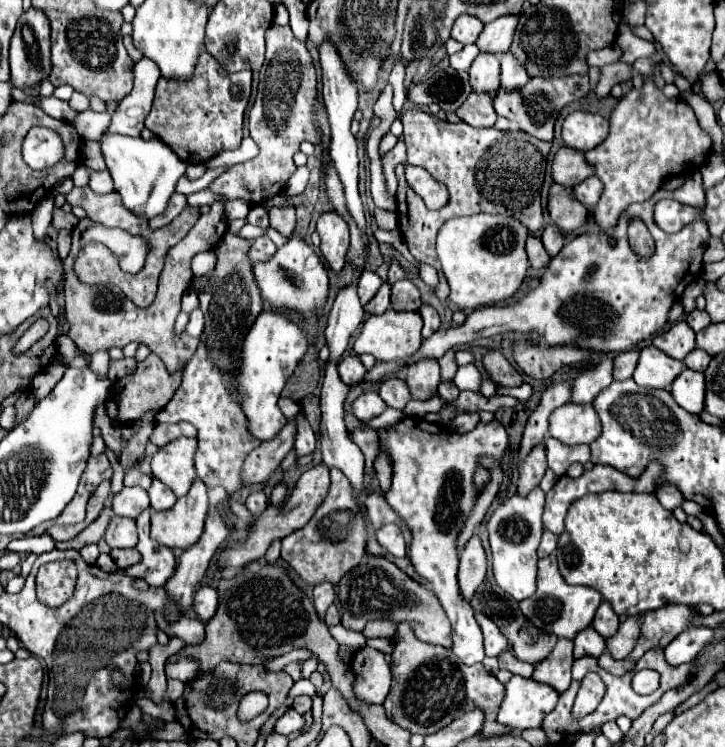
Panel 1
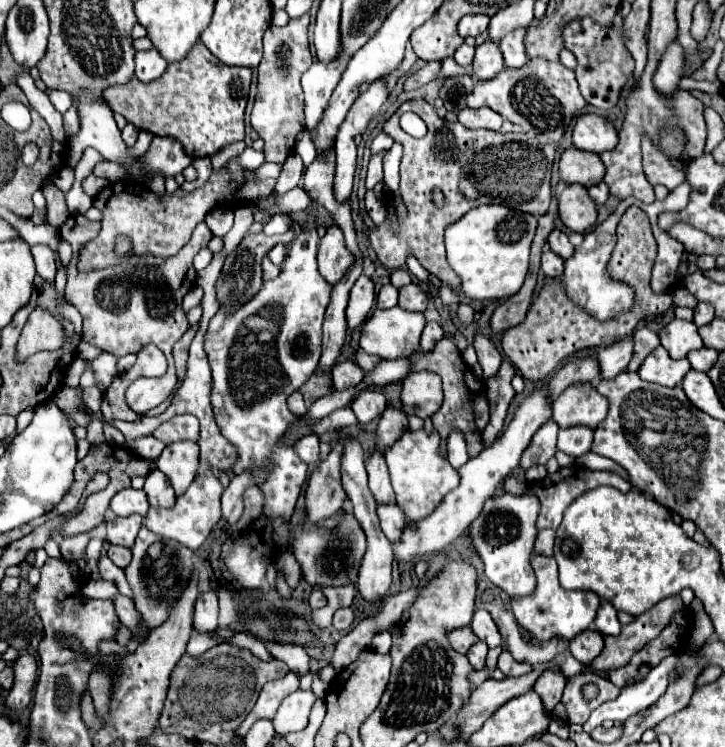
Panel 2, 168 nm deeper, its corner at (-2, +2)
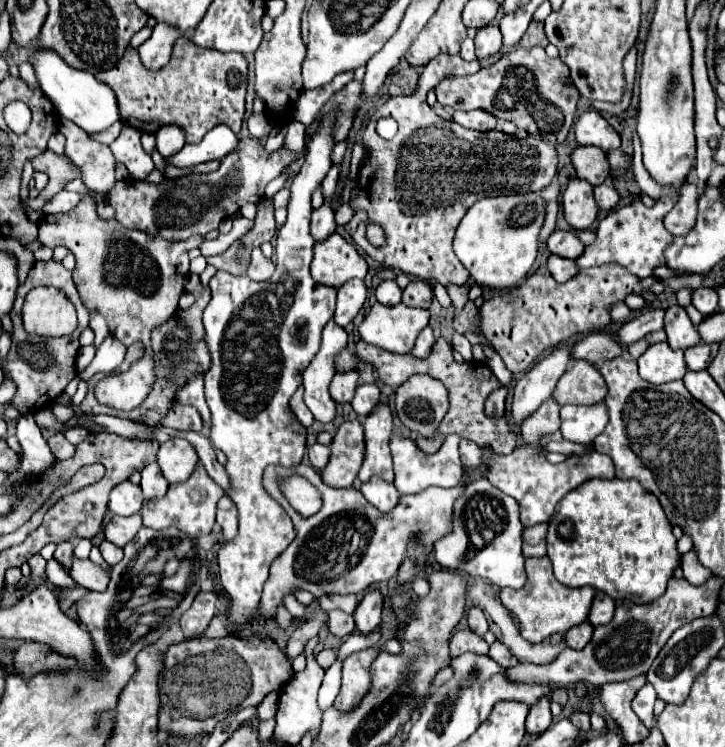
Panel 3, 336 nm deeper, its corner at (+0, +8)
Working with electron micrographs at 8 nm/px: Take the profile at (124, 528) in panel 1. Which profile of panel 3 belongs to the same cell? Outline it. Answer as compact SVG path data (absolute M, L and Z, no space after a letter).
M128 515L128 517L114 517L110 523L106 523L104 527L104 535L110 543L124 547L126 543L130 543L136 533L142 527L142 519L140 515Z

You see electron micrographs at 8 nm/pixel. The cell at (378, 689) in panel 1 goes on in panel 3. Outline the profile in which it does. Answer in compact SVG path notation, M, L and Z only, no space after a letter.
M364 649L348 655L342 667L342 689L334 701L334 707L340 713L350 713L362 699L368 695L372 687L370 667L378 657L378 649Z

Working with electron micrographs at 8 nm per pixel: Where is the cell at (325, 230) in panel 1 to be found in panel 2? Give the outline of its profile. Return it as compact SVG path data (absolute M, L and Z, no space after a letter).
M328 227L326 235L318 245L318 271L332 285L338 283L346 271L356 263L354 255L348 251L344 243L344 235L340 227Z

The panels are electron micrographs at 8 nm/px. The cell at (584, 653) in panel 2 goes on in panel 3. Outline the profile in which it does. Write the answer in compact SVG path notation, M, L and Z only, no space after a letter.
M584 621L584 623L576 625L576 627L572 627L564 637L566 637L568 647L572 647L572 649L584 649L590 643L592 633L594 633L594 627L588 625L588 621Z

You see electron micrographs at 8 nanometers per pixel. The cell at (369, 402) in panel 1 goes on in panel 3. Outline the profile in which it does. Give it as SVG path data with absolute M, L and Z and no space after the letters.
M358 385L356 395L352 399L352 407L358 413L358 417L368 417L372 409L380 401L380 389L376 385Z

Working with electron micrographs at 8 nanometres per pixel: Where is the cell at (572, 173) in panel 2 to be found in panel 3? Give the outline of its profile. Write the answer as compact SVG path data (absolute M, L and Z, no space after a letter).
M576 147L570 155L576 175L592 185L600 185L608 177L606 153L600 147Z

